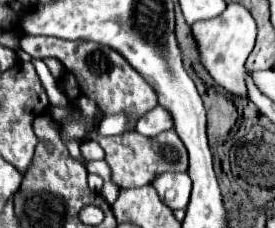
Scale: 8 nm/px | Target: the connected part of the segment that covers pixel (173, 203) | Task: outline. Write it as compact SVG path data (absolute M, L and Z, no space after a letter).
M164 173L160 175L154 183L156 193L160 199L174 211L174 209L186 209L190 191L192 191L192 181L188 179L186 173Z

